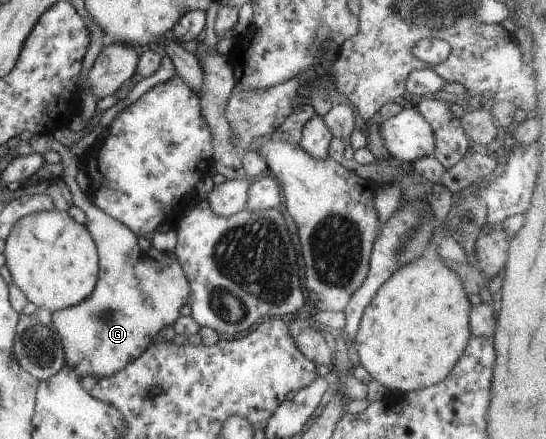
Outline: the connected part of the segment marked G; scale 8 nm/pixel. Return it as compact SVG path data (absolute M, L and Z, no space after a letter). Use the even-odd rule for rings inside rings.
M54 139L50 150L61 156L59 177L72 195L72 205L85 214L84 226L95 242L99 264L97 283L89 298L71 308L54 311L51 324L60 337L65 364L82 378L91 374L102 378L138 358L159 330L173 325L181 306L188 305L188 283L181 266L169 253L152 247L141 250L131 230L87 200L75 182L79 157Z

